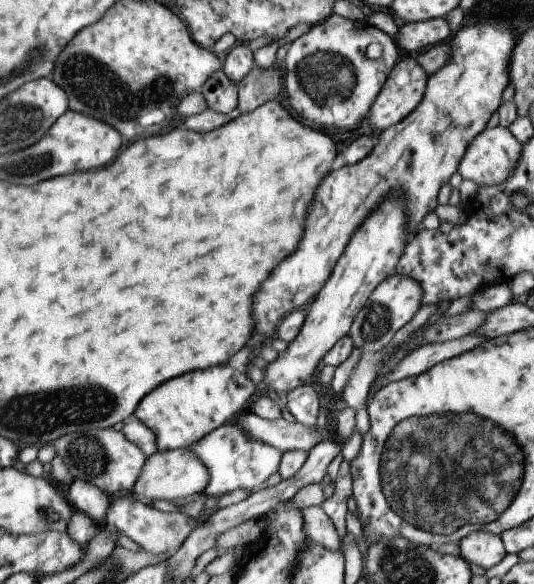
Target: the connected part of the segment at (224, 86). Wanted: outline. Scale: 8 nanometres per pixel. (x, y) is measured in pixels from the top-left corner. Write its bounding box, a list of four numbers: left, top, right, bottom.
[198,69,238,115]

